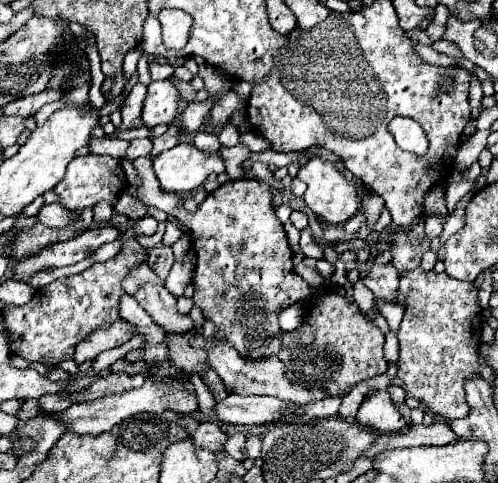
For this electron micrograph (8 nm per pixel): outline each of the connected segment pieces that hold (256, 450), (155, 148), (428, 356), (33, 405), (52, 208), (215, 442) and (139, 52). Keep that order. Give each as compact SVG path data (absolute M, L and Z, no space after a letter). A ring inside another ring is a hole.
M248 436L248 442L246 442L246 456L248 458L258 458L260 456L260 450L262 450L262 438L260 436Z
M170 124L168 130L166 130L162 136L152 138L152 152L150 152L150 156L152 156L152 158L158 156L158 154L162 154L164 150L174 148L178 142L180 142L180 128L178 128L176 124Z
M420 266L408 276L400 276L396 302L404 306L404 318L398 330L400 358L398 378L404 382L408 396L420 400L432 412L446 420L468 416L464 380L478 376L478 346L480 346L480 302L478 288L472 282L460 282L446 272L424 272Z
M24 400L22 402L22 408L18 410L18 416L24 418L24 420L28 420L28 418L36 416L38 412L40 412L40 408L38 408L38 402L36 400Z
M54 202L54 204L44 204L36 218L44 226L64 228L64 224L68 224L68 220L70 220L70 212L66 208L62 208L58 202Z
M202 422L198 426L198 430L192 434L192 440L194 440L194 444L208 448L210 452L216 454L216 452L224 450L228 436L222 432L222 428L216 422Z
M140 46L130 50L124 58L124 74L127 80L137 71L138 61L143 55L143 50L138 47Z

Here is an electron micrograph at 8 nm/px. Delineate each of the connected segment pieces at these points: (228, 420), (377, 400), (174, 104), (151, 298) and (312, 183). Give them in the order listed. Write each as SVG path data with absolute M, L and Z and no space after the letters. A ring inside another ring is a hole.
M230 394L228 398L216 402L214 414L224 424L268 424L282 420L280 414L286 408L292 408L292 404L274 396Z
M374 390L364 398L364 402L360 404L356 422L382 432L398 432L406 426L406 420L396 410L386 390Z
M170 80L150 82L148 96L142 108L144 126L154 128L158 124L170 124L178 114L178 102L180 102L180 94Z
M142 284L134 298L166 332L188 332L194 326L190 316L176 312L176 298L160 284Z
M312 158L306 166L302 166L298 170L298 178L302 182L306 182L308 190L304 192L304 202L306 206L316 214L320 216L324 222L328 224L344 224L348 218L352 218L356 212L358 212L358 206L360 206L360 200L358 200L358 192L356 192L356 186L352 182L348 182L344 178L344 174L334 168L332 162L328 160L322 160L322 158Z

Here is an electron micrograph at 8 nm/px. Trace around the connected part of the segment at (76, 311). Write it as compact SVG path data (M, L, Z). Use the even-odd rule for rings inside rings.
M128 238L118 256L102 264L94 264L80 274L54 280L52 284L36 290L32 300L24 306L4 308L4 322L8 324L8 332L14 336L12 352L28 362L42 362L46 366L56 366L60 360L72 358L74 346L80 340L96 328L108 326L120 318L118 300L124 294L120 282L128 268L136 266L136 262L146 262L146 252L134 238Z

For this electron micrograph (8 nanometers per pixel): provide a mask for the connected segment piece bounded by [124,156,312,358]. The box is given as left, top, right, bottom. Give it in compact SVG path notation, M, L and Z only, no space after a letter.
M136 158L134 168L138 172L138 184L126 184L124 192L136 196L146 206L156 206L164 210L166 214L182 220L192 238L192 246L196 250L196 270L194 270L194 284L198 290L194 292L194 304L200 306L206 320L212 320L218 326L216 338L228 340L242 356L248 358L262 358L272 356L280 350L280 326L276 312L288 304L294 304L298 300L304 300L312 286L294 274L292 270L292 250L288 246L288 238L284 232L284 226L274 214L272 206L272 194L270 186L260 180L228 180L214 192L206 196L206 200L198 206L196 212L189 212L180 206L184 200L178 194L166 194L160 184L156 182L152 160L150 158Z

